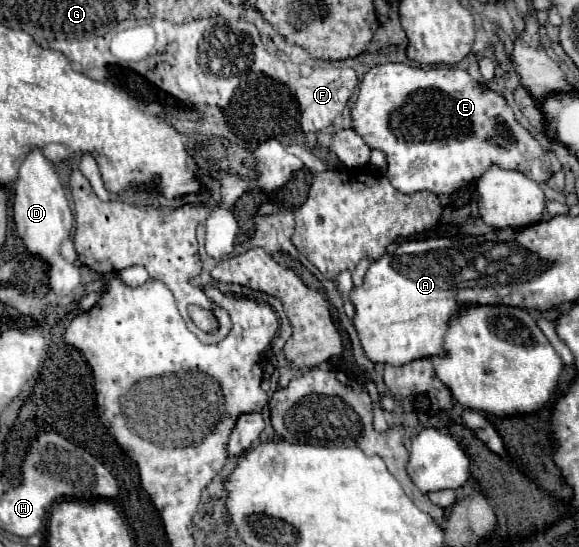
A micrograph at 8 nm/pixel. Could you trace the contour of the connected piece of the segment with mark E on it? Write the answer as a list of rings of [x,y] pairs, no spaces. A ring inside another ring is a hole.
[[[405,63],[371,67],[351,107],[351,127],[371,149],[385,153],[387,179],[401,193],[431,191],[451,195],[457,189],[469,187],[469,183],[479,179],[491,165],[517,169],[537,183],[545,183],[551,175],[549,159],[541,153],[541,143],[519,125],[505,97],[457,67],[411,67]]]

